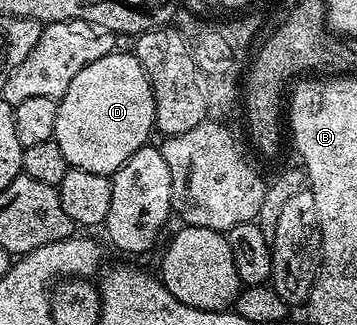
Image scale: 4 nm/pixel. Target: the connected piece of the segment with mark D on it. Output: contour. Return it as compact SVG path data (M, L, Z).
M112 53L96 60L96 64L88 64L84 72L76 75L76 80L68 84L68 92L57 99L56 128L53 142L64 152L67 167L113 176L124 163L130 159L132 152L151 141L150 133L155 133L154 125L154 93L150 87L144 68L133 54Z

